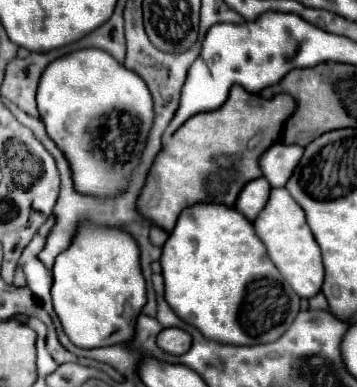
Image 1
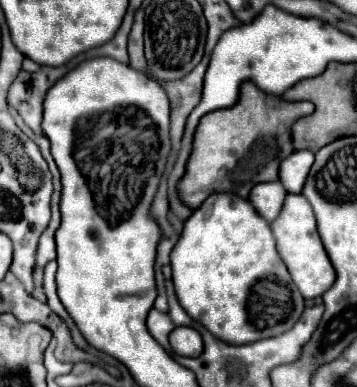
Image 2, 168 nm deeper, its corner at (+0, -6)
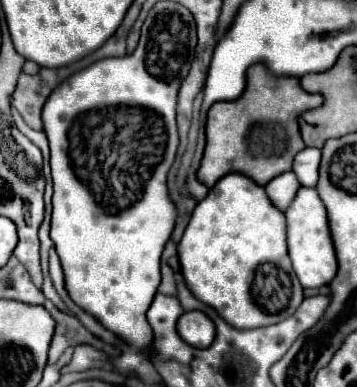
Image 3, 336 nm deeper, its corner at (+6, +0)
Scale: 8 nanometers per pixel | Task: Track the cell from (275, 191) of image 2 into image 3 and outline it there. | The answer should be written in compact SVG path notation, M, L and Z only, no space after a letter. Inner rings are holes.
M286 172L286 174L280 174L278 178L270 180L264 190L266 190L270 202L272 202L278 210L284 212L284 210L288 208L288 204L292 202L294 194L298 192L298 188L300 188L300 184L298 184L294 172Z

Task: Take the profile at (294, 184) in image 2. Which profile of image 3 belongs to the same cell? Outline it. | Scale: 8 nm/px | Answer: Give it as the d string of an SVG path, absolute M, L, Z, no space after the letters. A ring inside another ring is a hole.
M304 148L294 156L292 172L296 174L300 186L314 186L318 180L318 158L320 150L318 148Z

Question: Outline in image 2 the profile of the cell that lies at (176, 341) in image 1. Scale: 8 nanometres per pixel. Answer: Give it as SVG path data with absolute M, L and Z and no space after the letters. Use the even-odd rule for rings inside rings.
M188 326L174 328L170 334L170 344L172 344L174 352L178 352L182 356L190 356L190 358L200 356L204 350L204 342L202 342L200 332L194 328L188 328Z

